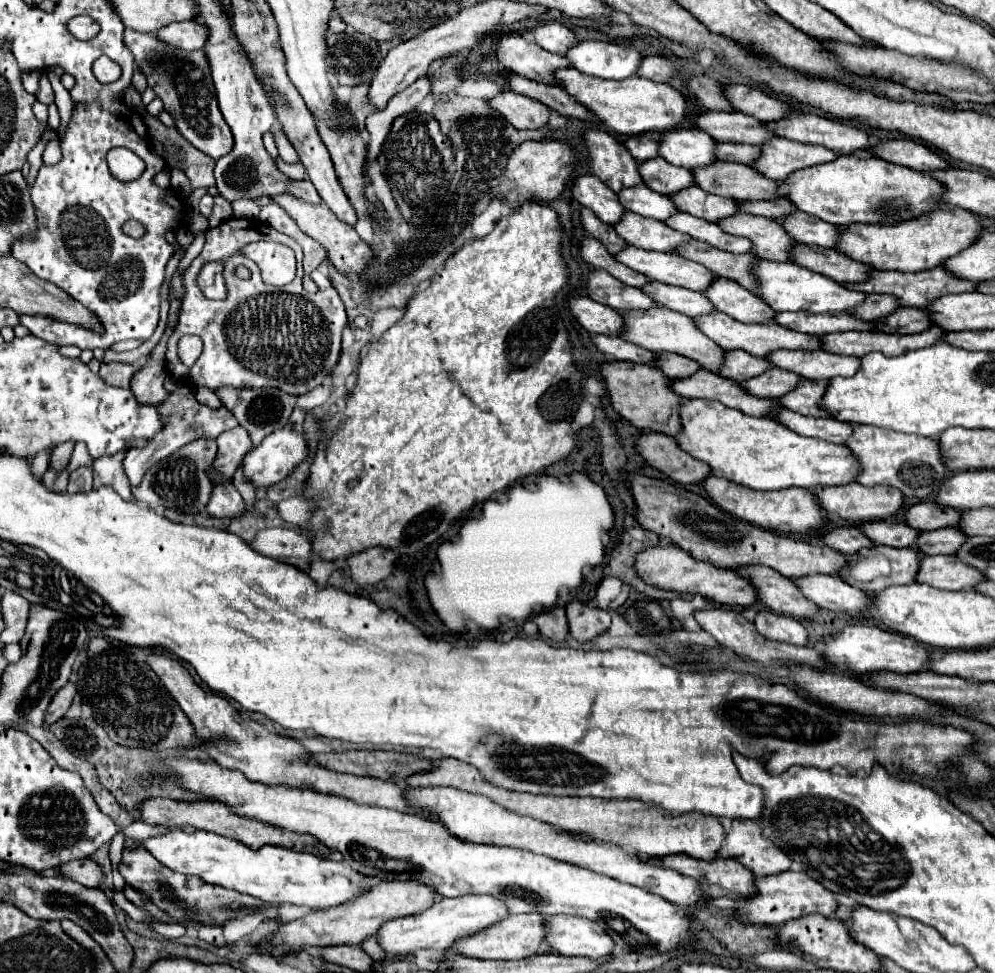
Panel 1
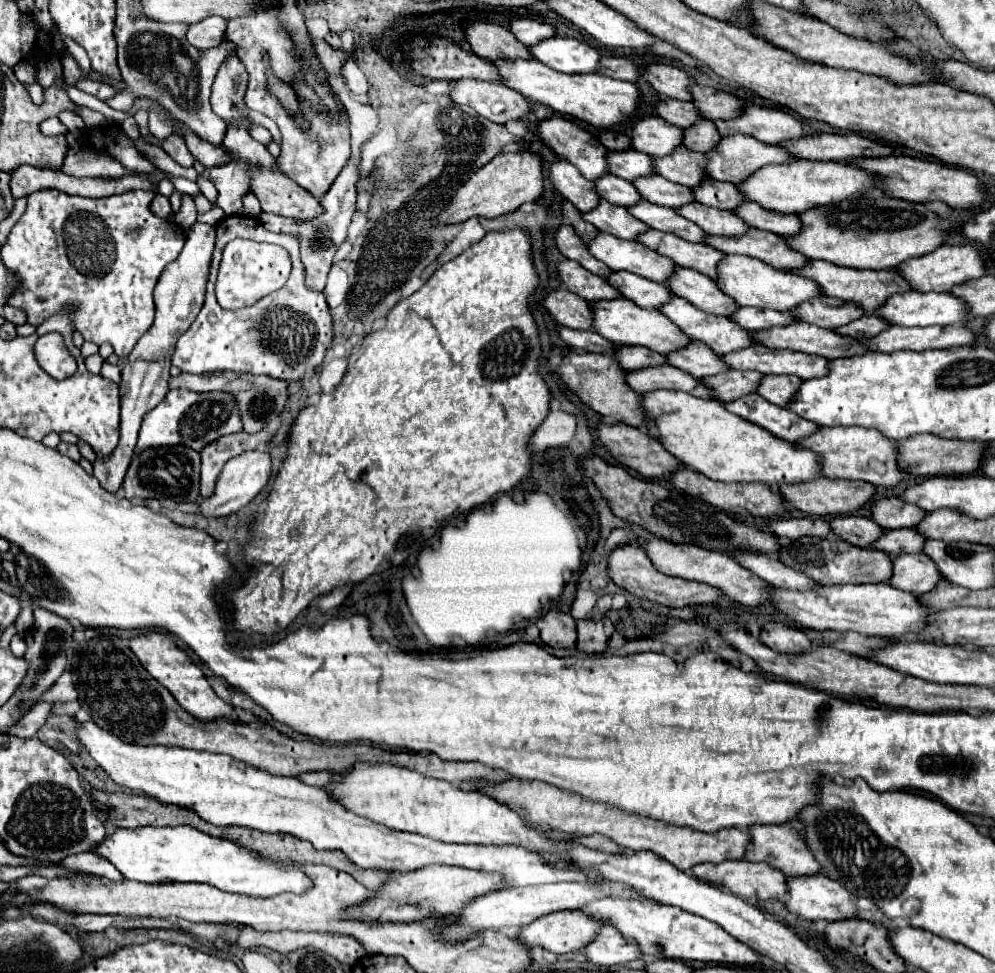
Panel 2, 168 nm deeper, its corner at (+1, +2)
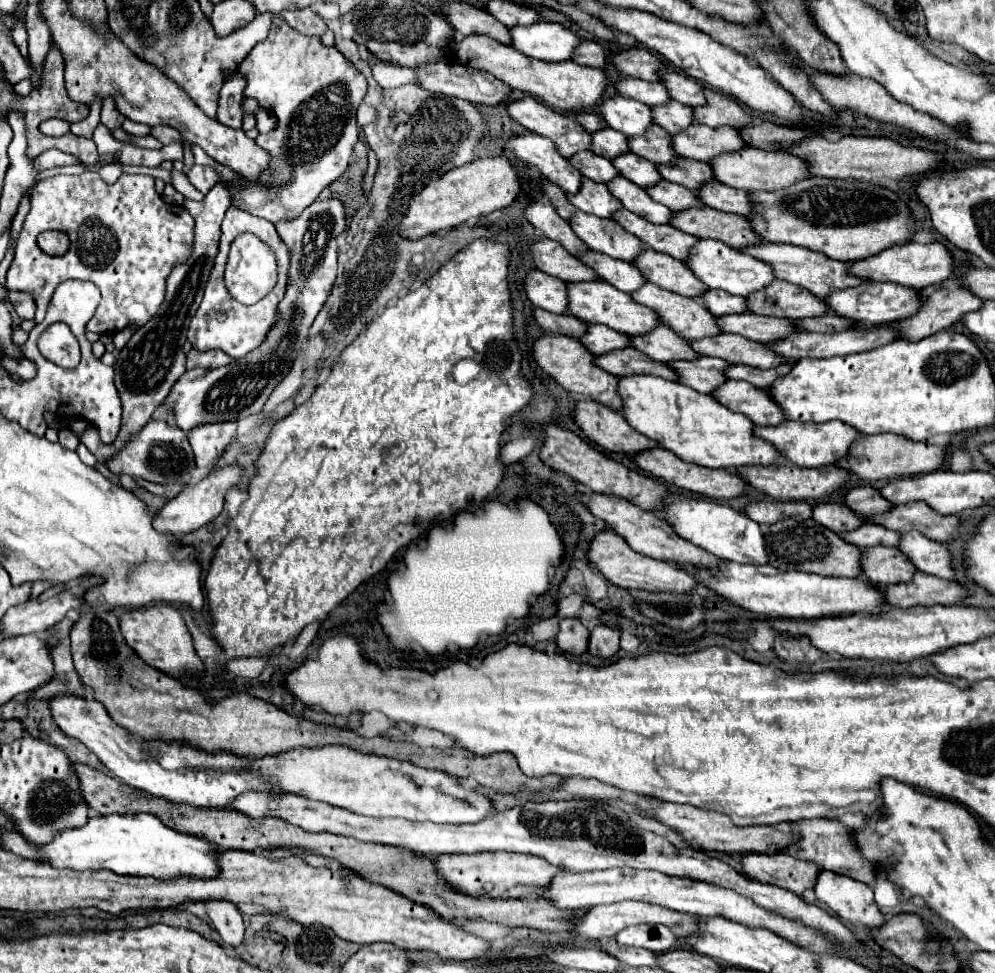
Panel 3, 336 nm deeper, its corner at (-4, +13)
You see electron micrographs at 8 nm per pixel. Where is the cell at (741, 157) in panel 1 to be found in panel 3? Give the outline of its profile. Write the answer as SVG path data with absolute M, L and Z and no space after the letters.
M669 101L667 105L653 105L651 113L655 113L655 125L663 127L667 133L679 133L685 127L693 125L693 109L679 101Z

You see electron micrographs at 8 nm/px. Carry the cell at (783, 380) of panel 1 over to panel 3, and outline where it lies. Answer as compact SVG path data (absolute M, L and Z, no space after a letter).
M699 357L695 361L671 361L667 363L675 373L679 373L679 383L687 385L699 393L711 393L719 387L725 379L725 369L729 367L727 361L717 357Z

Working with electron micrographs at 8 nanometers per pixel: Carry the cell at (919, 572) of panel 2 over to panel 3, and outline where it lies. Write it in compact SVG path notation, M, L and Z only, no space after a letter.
M871 547L861 551L861 571L877 585L905 583L915 573L915 567L895 547Z

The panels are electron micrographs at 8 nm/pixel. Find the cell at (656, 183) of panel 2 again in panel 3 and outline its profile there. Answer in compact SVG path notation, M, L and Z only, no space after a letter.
M627 153L627 157L615 157L615 161L611 163L625 179L631 179L639 187L651 187L661 181L661 175L657 173L655 165L635 153Z

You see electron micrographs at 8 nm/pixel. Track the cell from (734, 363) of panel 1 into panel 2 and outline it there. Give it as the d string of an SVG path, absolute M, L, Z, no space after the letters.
M692 342L686 348L668 354L666 358L670 366L682 368L696 378L706 378L730 370L726 364L722 364L722 358L716 352L710 352L710 348L706 348L702 342Z

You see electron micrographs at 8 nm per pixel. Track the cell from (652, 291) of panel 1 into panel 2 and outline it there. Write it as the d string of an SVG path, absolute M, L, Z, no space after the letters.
M614 272L606 280L616 290L620 290L624 298L636 302L642 308L660 308L666 300L674 298L674 294L670 292L670 288L666 284L646 280L632 272Z

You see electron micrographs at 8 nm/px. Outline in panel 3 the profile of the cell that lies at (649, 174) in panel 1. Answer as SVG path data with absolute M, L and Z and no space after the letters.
M601 129L597 133L591 135L591 151L605 157L605 159L613 159L621 153L627 153L627 137L623 137L623 133L615 131L615 129Z

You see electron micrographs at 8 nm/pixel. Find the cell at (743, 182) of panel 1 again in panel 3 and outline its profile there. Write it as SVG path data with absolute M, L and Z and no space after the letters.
M651 125L643 137L627 137L627 145L631 151L651 163L671 163L677 159L669 145L669 133L659 125Z

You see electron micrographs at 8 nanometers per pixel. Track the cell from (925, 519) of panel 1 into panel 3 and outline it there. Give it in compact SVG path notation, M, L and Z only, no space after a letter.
M873 487L849 489L843 495L841 503L847 505L857 515L877 515L877 513L885 513L885 511L891 509L891 505Z

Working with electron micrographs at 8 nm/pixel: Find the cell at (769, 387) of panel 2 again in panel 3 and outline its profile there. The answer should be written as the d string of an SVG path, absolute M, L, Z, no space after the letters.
M783 363L775 369L753 369L753 367L745 367L745 365L731 365L731 369L727 369L727 379L739 379L739 381L747 381L751 385L755 385L757 389L767 389L775 379L787 375L791 369L789 363Z

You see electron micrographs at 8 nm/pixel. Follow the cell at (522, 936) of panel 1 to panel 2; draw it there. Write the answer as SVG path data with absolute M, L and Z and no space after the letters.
M552 912L522 926L516 940L528 946L542 946L554 954L568 954L582 950L602 924L596 918L582 916L582 912Z

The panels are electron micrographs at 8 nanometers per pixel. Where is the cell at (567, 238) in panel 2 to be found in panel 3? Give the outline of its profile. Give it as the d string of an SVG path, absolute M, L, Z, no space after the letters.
M535 201L531 205L527 205L527 209L523 211L525 219L537 229L541 231L545 237L561 243L571 255L581 255L583 251L587 251L587 245L573 233L573 229L569 227L567 221L563 221L553 205L549 203L541 203L541 201Z

